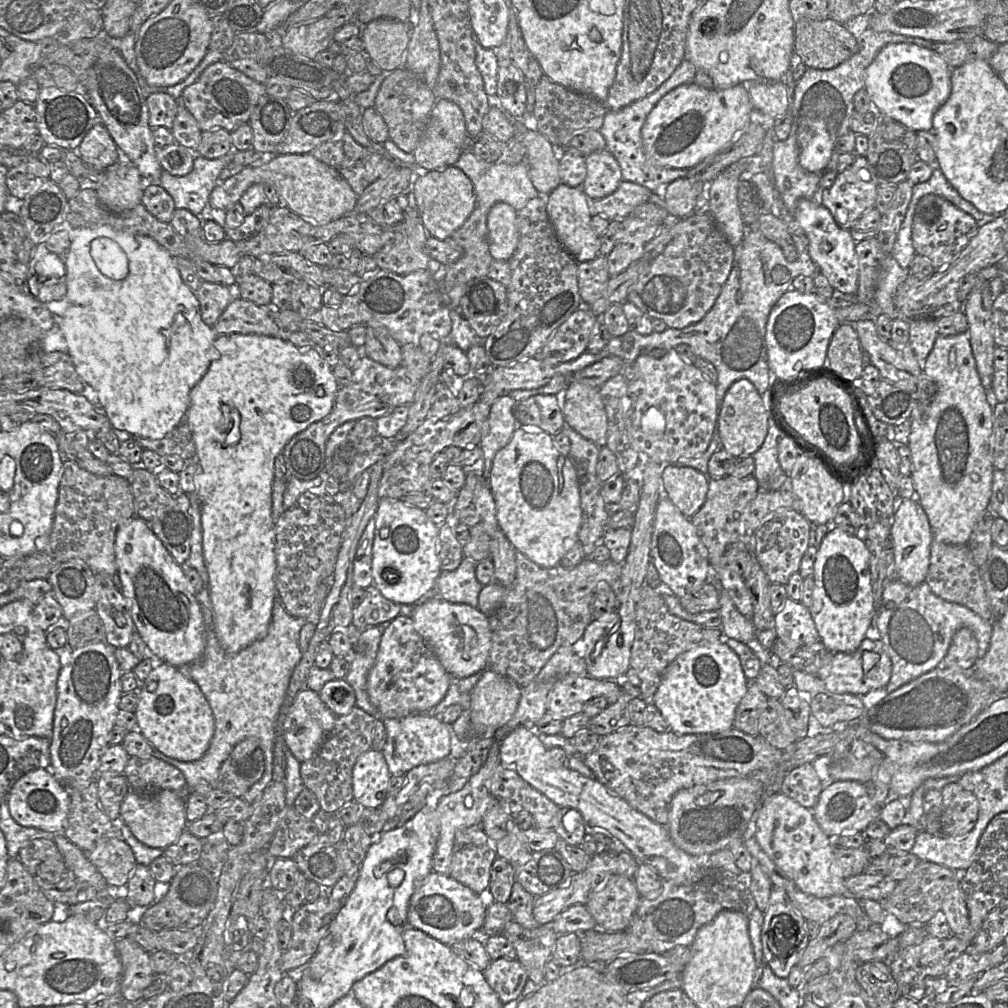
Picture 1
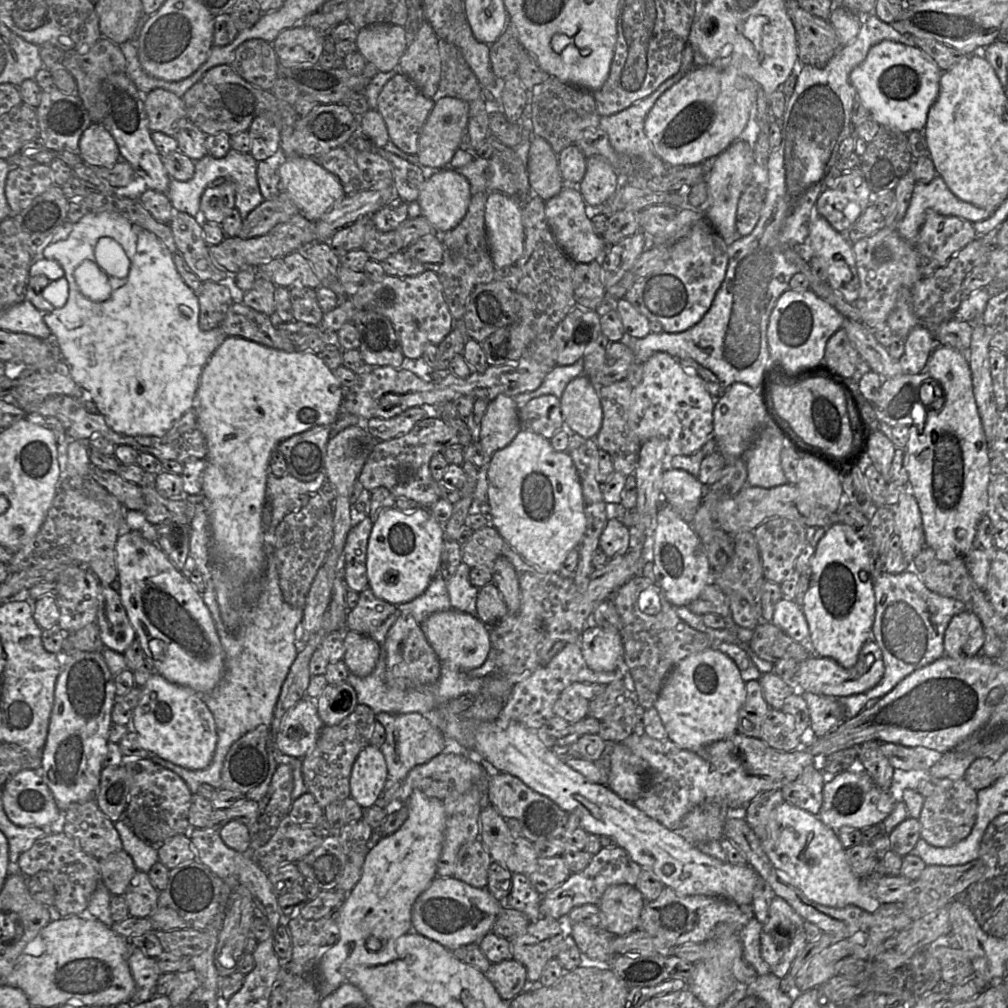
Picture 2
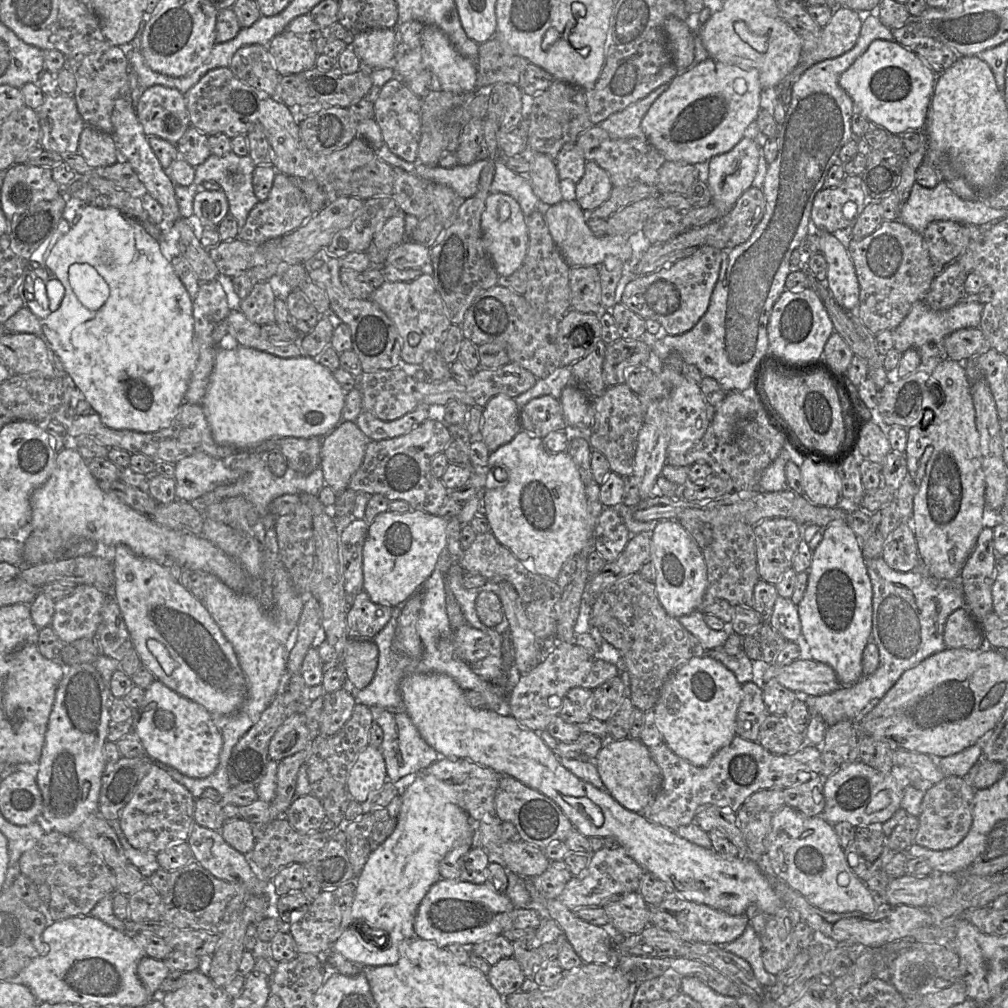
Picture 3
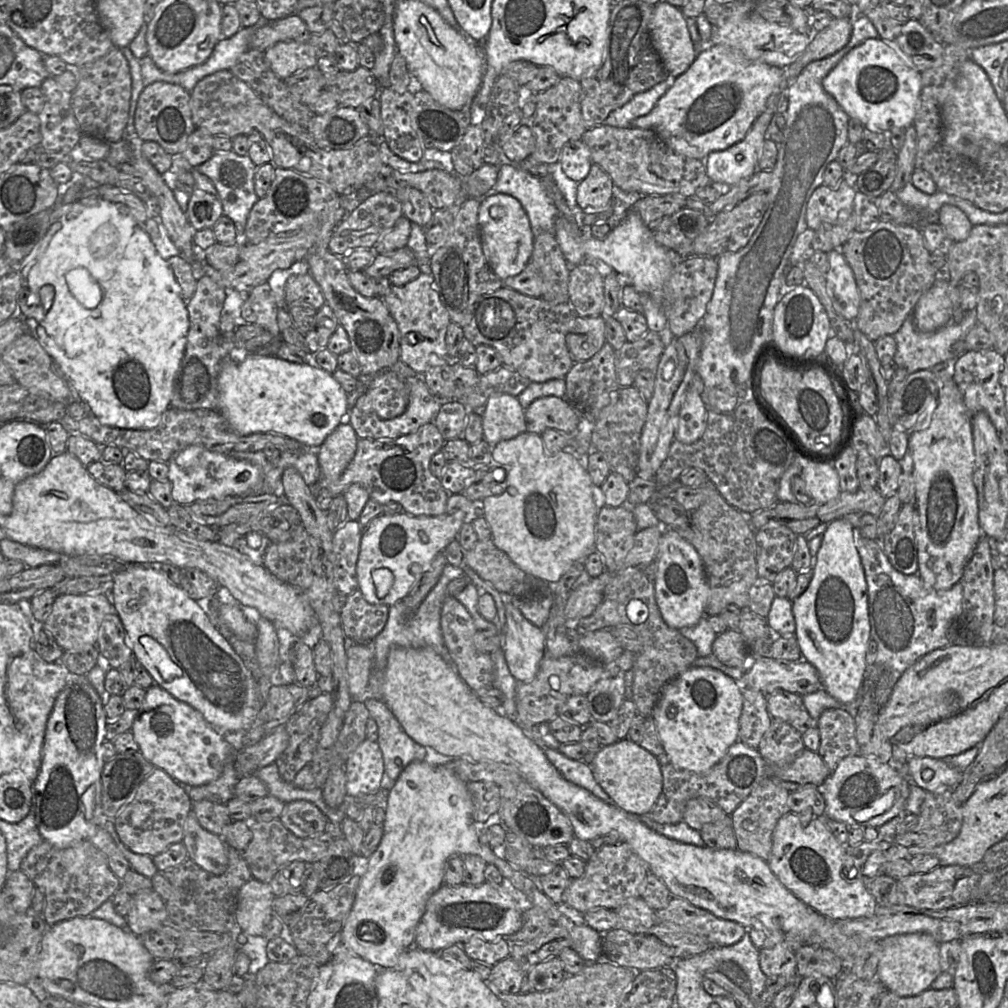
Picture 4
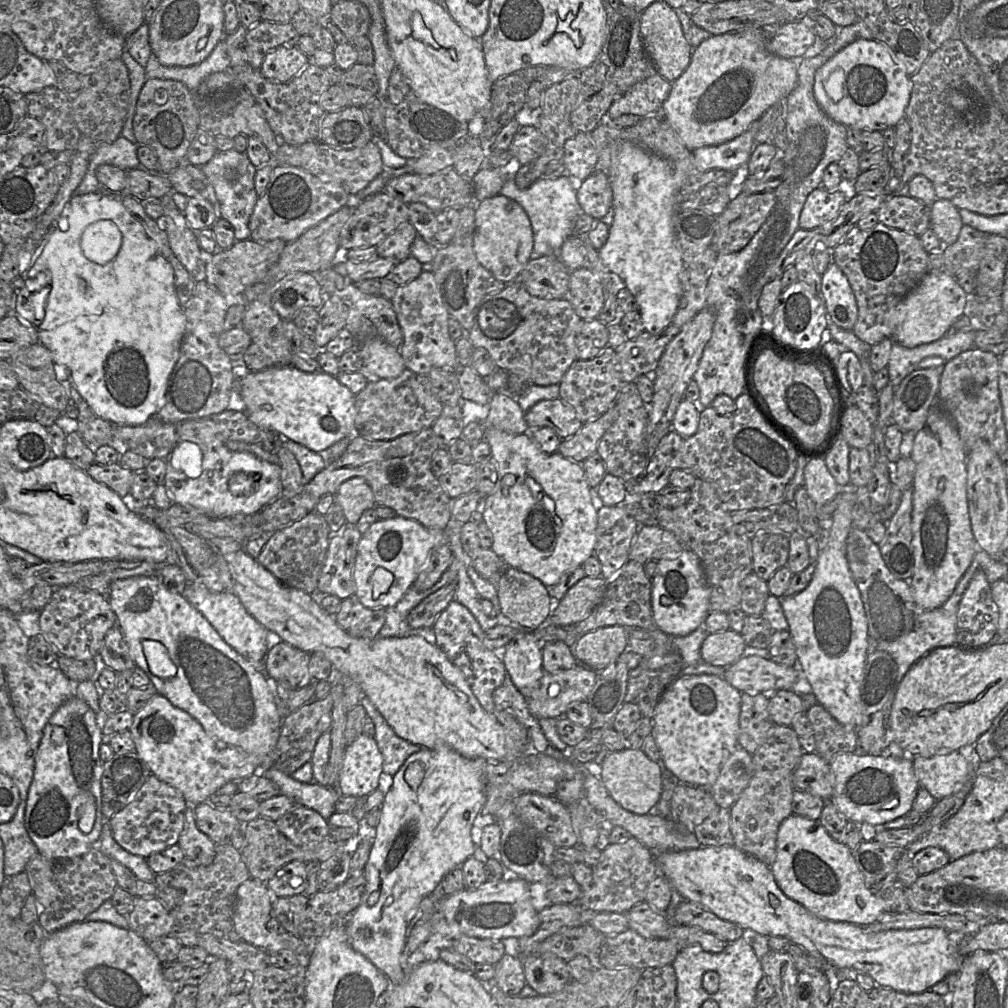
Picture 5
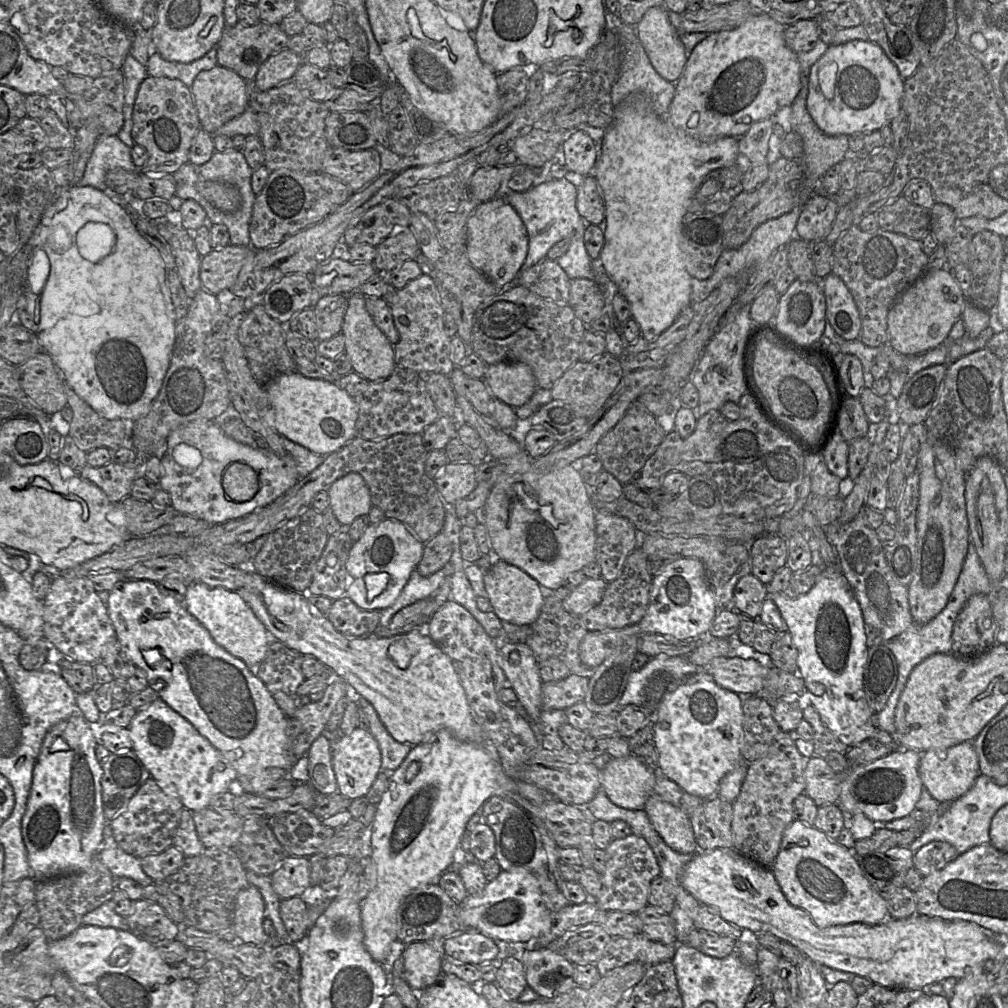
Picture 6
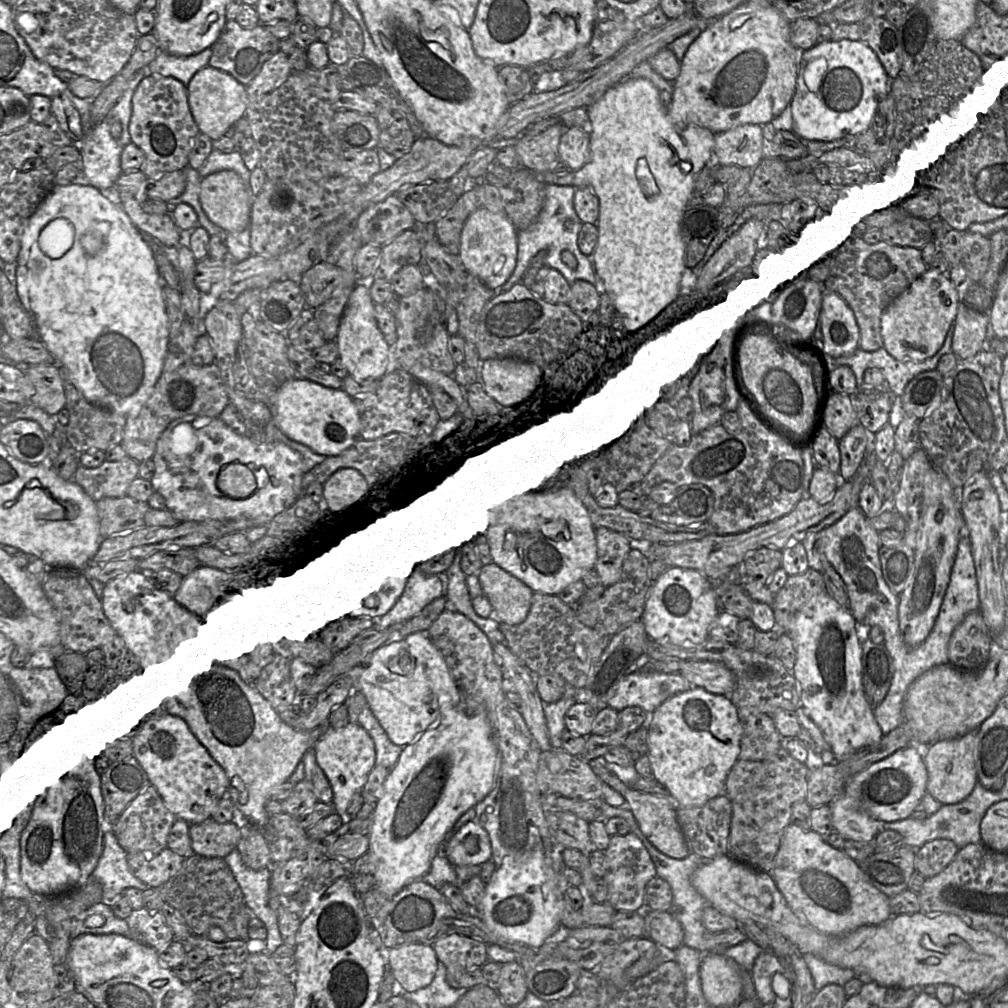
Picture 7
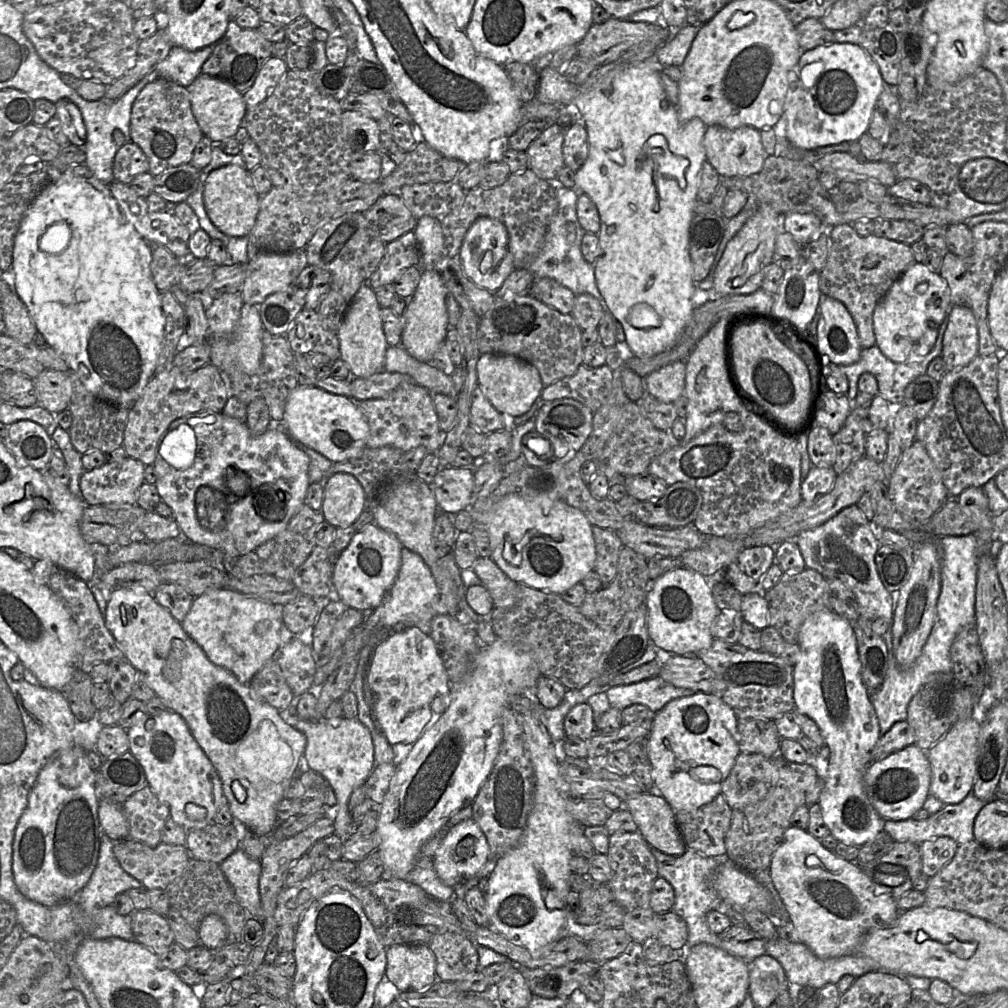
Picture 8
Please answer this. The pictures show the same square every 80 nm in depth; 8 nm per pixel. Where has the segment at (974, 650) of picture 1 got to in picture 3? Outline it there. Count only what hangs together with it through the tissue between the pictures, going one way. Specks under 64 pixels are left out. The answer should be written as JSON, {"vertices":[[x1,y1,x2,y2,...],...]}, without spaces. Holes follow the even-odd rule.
{"vertices":[[967,608,957,609,948,616,944,626,943,639,946,648,950,649,986,648,981,626]]}

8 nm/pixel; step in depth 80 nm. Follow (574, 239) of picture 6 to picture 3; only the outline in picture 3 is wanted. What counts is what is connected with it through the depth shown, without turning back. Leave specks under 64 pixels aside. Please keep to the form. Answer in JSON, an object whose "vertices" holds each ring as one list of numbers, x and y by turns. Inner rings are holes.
{"vertices":[[495,159,494,178,490,186,491,193,505,193,512,196,520,205,525,217,534,211,543,215,549,205,543,203,534,193,527,176,523,176,510,169,501,159]]}

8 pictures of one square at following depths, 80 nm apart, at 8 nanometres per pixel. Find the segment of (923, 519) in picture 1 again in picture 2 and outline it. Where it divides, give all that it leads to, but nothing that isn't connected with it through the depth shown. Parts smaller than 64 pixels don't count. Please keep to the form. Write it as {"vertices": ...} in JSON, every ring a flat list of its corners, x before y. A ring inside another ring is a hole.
{"vertices":[[909,491,901,493,899,500,894,506,884,506,891,508,894,514,894,534,900,539,901,550,905,560,912,564,913,560,925,547,925,536,922,525,919,506,913,494]]}

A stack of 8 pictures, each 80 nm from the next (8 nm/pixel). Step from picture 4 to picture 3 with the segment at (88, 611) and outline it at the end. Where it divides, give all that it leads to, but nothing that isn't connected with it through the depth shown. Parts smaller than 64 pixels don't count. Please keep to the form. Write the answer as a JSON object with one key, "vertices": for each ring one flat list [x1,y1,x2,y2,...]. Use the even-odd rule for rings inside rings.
{"vertices":[[76,585,74,591,70,595,55,601,54,615,50,627,55,631,64,644,71,643,84,637,96,635,101,621,101,612,107,598,112,597,101,593,93,585]]}

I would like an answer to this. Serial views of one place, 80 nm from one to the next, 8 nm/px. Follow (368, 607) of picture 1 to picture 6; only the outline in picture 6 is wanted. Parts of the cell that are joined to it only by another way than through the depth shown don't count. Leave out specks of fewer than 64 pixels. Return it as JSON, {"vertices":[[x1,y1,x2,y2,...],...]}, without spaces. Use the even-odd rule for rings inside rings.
{"vertices":[[343,597,334,600,327,617,342,635,362,637,374,634,380,623,380,613,362,609,349,597]]}

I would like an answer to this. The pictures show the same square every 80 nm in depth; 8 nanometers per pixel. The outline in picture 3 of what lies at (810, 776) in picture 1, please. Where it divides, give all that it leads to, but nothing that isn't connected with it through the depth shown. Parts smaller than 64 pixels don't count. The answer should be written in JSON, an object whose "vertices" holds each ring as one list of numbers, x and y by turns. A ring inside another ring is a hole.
{"vertices":[[820,774,806,783,782,790,787,806,807,817,822,813,825,808,824,778]]}

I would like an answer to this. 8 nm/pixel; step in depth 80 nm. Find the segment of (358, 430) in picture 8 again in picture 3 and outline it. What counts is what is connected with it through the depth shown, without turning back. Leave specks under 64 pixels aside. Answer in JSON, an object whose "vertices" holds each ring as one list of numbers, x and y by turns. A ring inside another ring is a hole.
{"vertices":[[236,345,233,348,218,349,201,406,213,440,220,446,242,451,270,438,326,436,341,422,345,395,333,373,310,356,281,358,251,347]]}

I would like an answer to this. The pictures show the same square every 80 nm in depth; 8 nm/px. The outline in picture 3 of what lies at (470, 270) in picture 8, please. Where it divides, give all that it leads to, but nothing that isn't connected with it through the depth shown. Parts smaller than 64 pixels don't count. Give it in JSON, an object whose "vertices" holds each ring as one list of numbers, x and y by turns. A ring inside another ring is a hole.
{"vertices":[[490,193,481,216,484,247,499,276,509,276,523,265,528,249,526,217,518,202,505,193]]}

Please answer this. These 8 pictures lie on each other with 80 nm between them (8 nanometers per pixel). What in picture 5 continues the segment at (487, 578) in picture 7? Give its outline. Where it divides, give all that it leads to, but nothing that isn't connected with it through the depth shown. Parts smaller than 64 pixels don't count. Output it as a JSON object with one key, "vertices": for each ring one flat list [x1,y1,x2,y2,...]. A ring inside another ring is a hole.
{"vertices":[[515,567,505,569,496,587,505,620,523,630,532,631,541,626,554,609,547,586]]}

